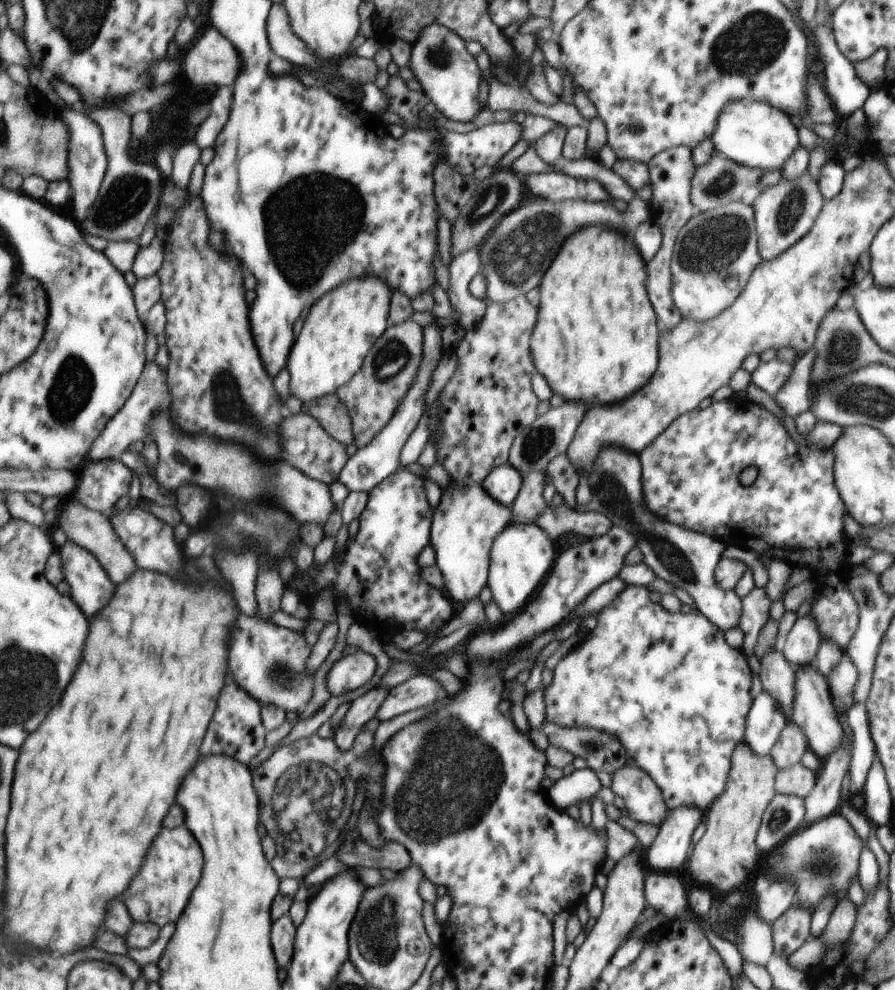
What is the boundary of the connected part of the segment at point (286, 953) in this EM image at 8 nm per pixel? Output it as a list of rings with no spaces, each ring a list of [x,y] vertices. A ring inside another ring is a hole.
[[[283,914],[273,922],[271,930],[271,946],[273,954],[279,958],[279,966],[288,968],[291,965],[294,954],[294,940],[296,937],[296,928],[290,914]]]

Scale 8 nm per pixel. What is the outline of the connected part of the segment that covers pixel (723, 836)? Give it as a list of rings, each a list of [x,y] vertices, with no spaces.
[[[743,741],[743,746],[735,750],[735,766],[730,768],[731,782],[727,782],[727,790],[719,794],[719,802],[715,802],[715,806],[710,806],[705,811],[705,832],[697,844],[691,846],[687,860],[687,870],[691,878],[699,886],[709,888],[717,894],[729,894],[733,890],[743,889],[743,884],[747,886],[749,876],[753,874],[762,857],[756,844],[762,815],[775,794],[774,777],[777,768],[769,754],[755,755]]]

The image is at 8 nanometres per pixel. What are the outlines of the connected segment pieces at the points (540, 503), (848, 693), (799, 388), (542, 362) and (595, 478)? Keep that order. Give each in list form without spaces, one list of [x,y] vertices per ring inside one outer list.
[[[529,472],[522,477],[522,484],[510,507],[513,522],[518,524],[535,523],[538,515],[547,504],[542,499],[543,473]]]
[[[843,654],[827,679],[829,692],[833,697],[833,706],[838,717],[842,713],[845,715],[845,711],[852,705],[852,689],[856,679],[856,669],[853,667],[850,659]]]
[[[814,349],[801,353],[793,362],[793,371],[783,387],[774,395],[774,400],[784,414],[792,419],[801,412],[807,411],[809,407],[808,392],[811,370],[816,360]]]
[[[589,226],[585,230],[575,232],[571,238],[567,238],[567,242],[563,244],[563,250],[559,250],[559,258],[555,258],[555,262],[551,262],[551,270],[547,270],[546,275],[542,278],[541,285],[538,287],[540,294],[539,311],[536,315],[534,334],[530,336],[530,358],[533,359],[534,371],[537,372],[547,387],[551,390],[552,395],[559,396],[563,400],[573,400],[573,402],[593,402],[593,406],[609,406],[615,402],[625,400],[627,396],[631,396],[633,392],[637,392],[641,386],[647,384],[647,380],[653,376],[655,372],[655,364],[657,364],[657,326],[655,326],[655,312],[647,300],[647,292],[645,292],[645,266],[637,254],[637,250],[633,248],[633,244],[619,235],[597,228],[597,226]]]
[[[615,448],[605,450],[597,460],[597,468],[593,474],[589,474],[589,488],[591,500],[585,504],[585,508],[601,512],[611,520],[611,524],[633,534],[637,538],[635,546],[643,552],[642,562],[657,579],[689,594],[694,602],[693,608],[705,615],[718,630],[725,632],[738,626],[742,610],[740,598],[733,591],[719,589],[712,574],[725,545],[709,536],[655,518],[655,514],[651,514],[643,504],[639,462],[633,454]]]

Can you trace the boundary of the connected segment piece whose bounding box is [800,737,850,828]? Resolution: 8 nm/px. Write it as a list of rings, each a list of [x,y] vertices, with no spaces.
[[[843,737],[842,745],[830,757],[821,761],[821,772],[812,790],[802,799],[804,818],[801,827],[807,827],[838,810],[841,781],[850,762],[850,745]]]

